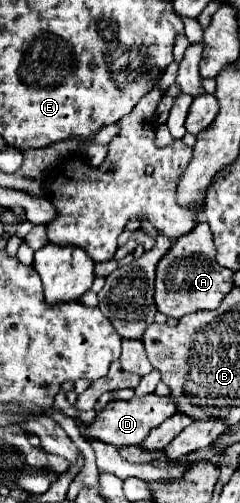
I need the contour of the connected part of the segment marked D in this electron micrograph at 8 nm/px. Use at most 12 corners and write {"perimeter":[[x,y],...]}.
{"perimeter":[[173,395],[109,401],[89,437],[139,445],[177,413]]}

